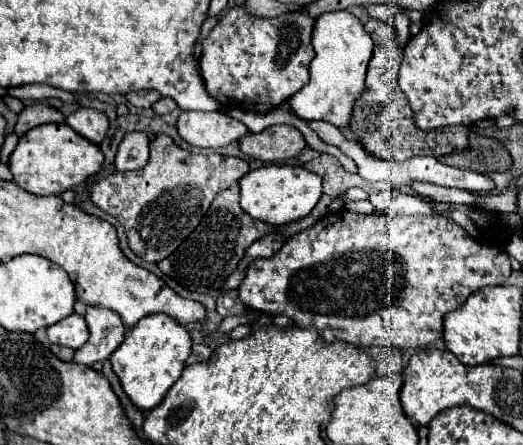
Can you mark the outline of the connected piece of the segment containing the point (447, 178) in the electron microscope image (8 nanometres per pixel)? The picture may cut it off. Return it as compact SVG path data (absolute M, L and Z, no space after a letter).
M310 121L310 127L318 133L318 137L322 141L326 141L328 145L334 145L338 147L344 155L348 155L350 159L356 161L358 169L360 169L360 177L364 177L366 181L386 181L390 183L392 187L402 187L406 183L412 183L412 181L428 181L428 183L434 183L434 185L444 185L444 187L458 187L458 189L464 189L464 191L470 191L470 193L490 193L494 189L494 183L490 177L482 175L482 173L474 173L474 171L466 171L466 169L454 169L454 167L448 167L448 165L442 165L436 157L412 157L404 163L396 163L396 161L384 161L384 159L378 159L374 157L372 153L368 153L364 149L362 143L358 141L352 141L352 139L346 139L334 125L330 123L324 123L324 121Z

